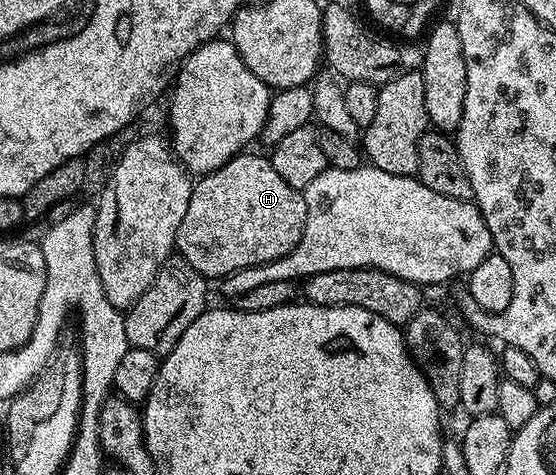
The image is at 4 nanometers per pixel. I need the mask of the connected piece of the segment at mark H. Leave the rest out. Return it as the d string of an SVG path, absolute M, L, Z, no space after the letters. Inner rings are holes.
M251 153L235 155L225 165L202 176L192 186L189 209L185 209L181 229L177 229L175 251L185 261L189 261L189 265L193 265L197 273L211 281L219 281L232 275L234 271L265 265L285 257L297 246L305 233L307 206L302 190L281 178L266 154L247 154Z

